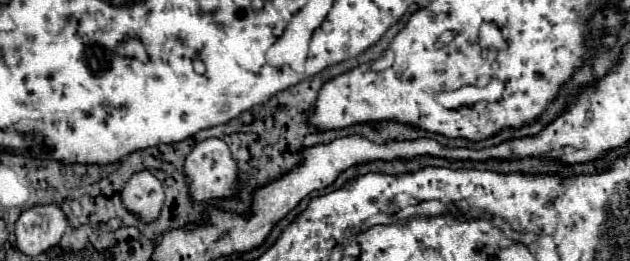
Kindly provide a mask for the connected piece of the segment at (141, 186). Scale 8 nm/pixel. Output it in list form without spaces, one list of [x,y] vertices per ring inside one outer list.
[[[150,171],[134,173],[134,177],[130,177],[126,187],[122,189],[120,197],[122,205],[142,221],[152,223],[160,217],[160,209],[164,205],[164,189]]]

